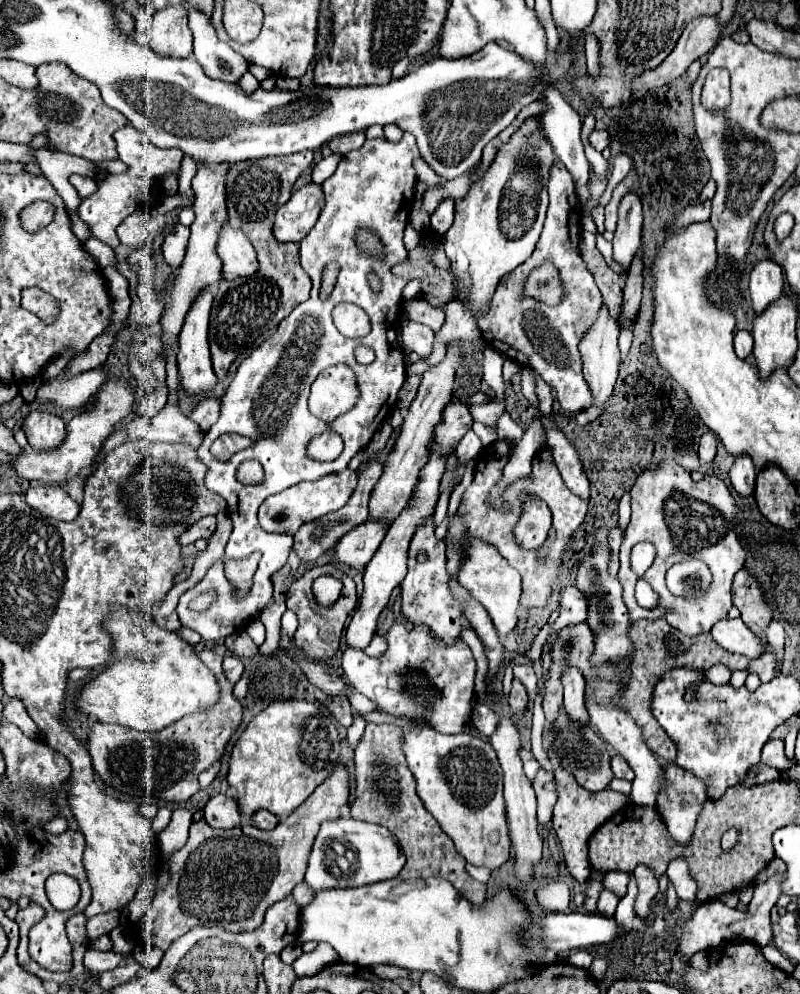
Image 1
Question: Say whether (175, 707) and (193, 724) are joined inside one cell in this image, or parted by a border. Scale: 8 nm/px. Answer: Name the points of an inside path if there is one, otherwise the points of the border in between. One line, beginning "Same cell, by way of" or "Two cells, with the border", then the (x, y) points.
Two cells, with the border (144, 732), (161, 731), (161, 729), (169, 727), (169, 725), (187, 715), (210, 711), (219, 702), (220, 695)

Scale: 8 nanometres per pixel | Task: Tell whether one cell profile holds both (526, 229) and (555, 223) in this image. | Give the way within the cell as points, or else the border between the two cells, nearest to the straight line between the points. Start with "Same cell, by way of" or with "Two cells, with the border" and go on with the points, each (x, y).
Two cells, with the border (502, 278), (511, 273), (511, 271), (516, 270), (518, 266), (521, 266), (521, 263), (524, 263), (533, 254), (537, 246), (548, 209), (550, 169)

